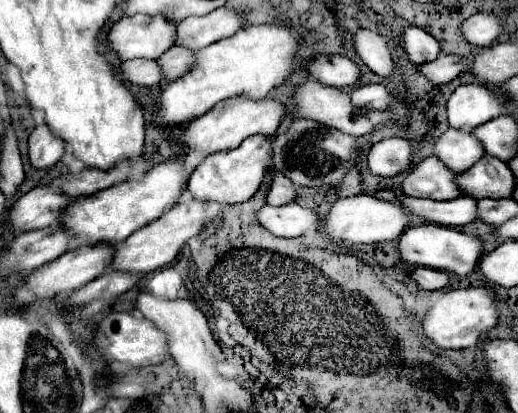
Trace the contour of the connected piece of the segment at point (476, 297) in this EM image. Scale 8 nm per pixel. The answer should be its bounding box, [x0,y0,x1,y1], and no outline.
[421,287,499,349]

